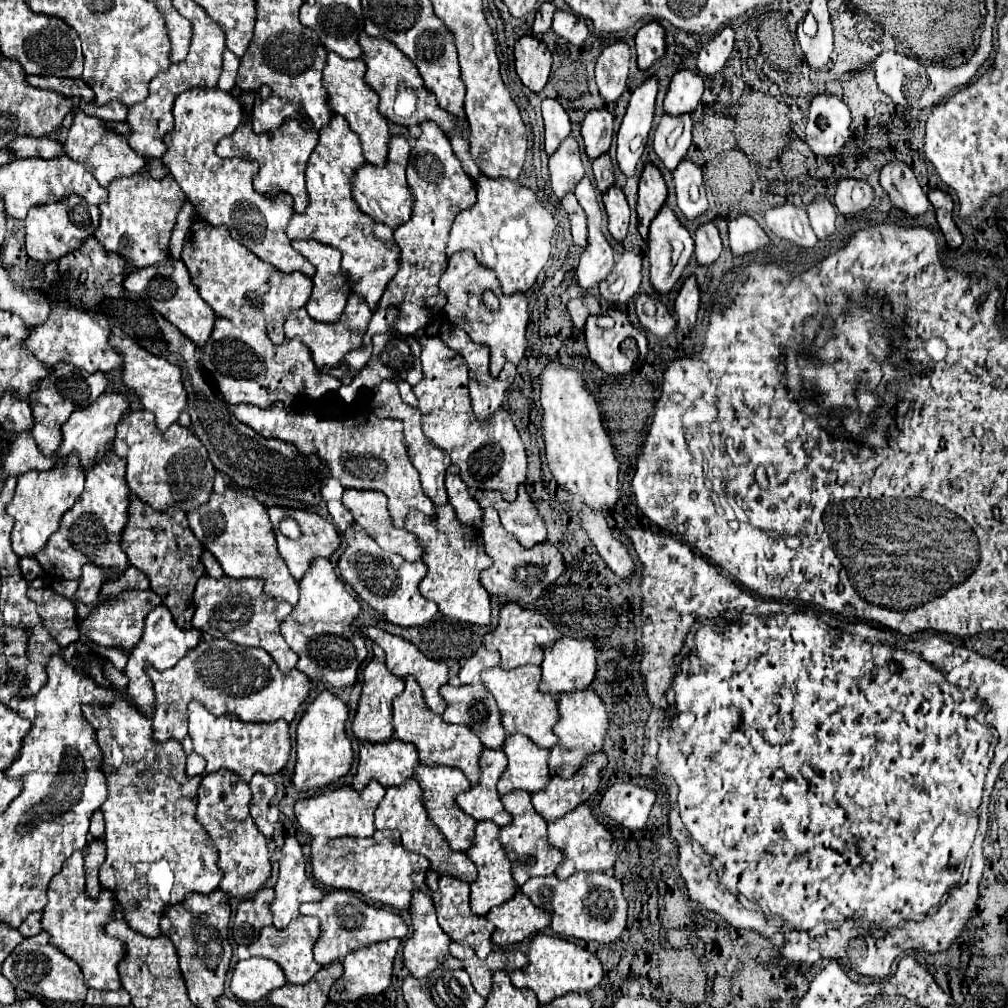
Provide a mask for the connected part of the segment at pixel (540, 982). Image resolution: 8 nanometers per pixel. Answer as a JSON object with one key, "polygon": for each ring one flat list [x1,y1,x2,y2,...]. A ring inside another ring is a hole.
{"polygon":[[537,934,529,944,527,956,529,956,529,964,521,970,511,972,509,976,511,976,513,986,533,990,537,994,539,1004,549,1004,551,1000,555,1000,563,994,569,994,569,992,587,994,603,978,603,966,593,952,589,952,587,948,581,948,569,940,557,938,557,936]]}

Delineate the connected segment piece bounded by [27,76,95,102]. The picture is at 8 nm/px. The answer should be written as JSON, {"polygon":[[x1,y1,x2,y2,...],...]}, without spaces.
{"polygon":[[27,76,27,82,35,88,53,90,53,92,59,92,63,96,79,98,85,102,93,102,93,98,95,98,91,88,87,88,87,84,81,78,67,80,67,78,51,78,51,76]]}

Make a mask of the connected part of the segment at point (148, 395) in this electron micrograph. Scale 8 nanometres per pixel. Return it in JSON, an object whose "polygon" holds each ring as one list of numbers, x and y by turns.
{"polygon":[[111,336,111,346,117,348,125,360,125,370,123,370,123,382,129,390,135,392,135,396,141,400,141,404,145,406,145,410,155,414,155,422,157,428,161,432,165,432,173,422,177,422,179,414,185,410,187,406,187,392,183,386,183,376,181,376,181,368,147,352,145,348,141,348,139,344,135,344,135,340,131,338,119,338,119,336]]}

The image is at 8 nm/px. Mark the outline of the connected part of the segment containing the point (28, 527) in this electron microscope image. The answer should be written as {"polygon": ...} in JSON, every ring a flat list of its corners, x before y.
{"polygon":[[71,454,65,460,57,460,57,464,51,470,37,472,29,470,19,476,15,496,11,504,7,504,7,514,15,518,11,542,17,556,35,556,49,540,49,536,59,528,61,516,75,504,75,500,83,492,83,466,81,460]]}

